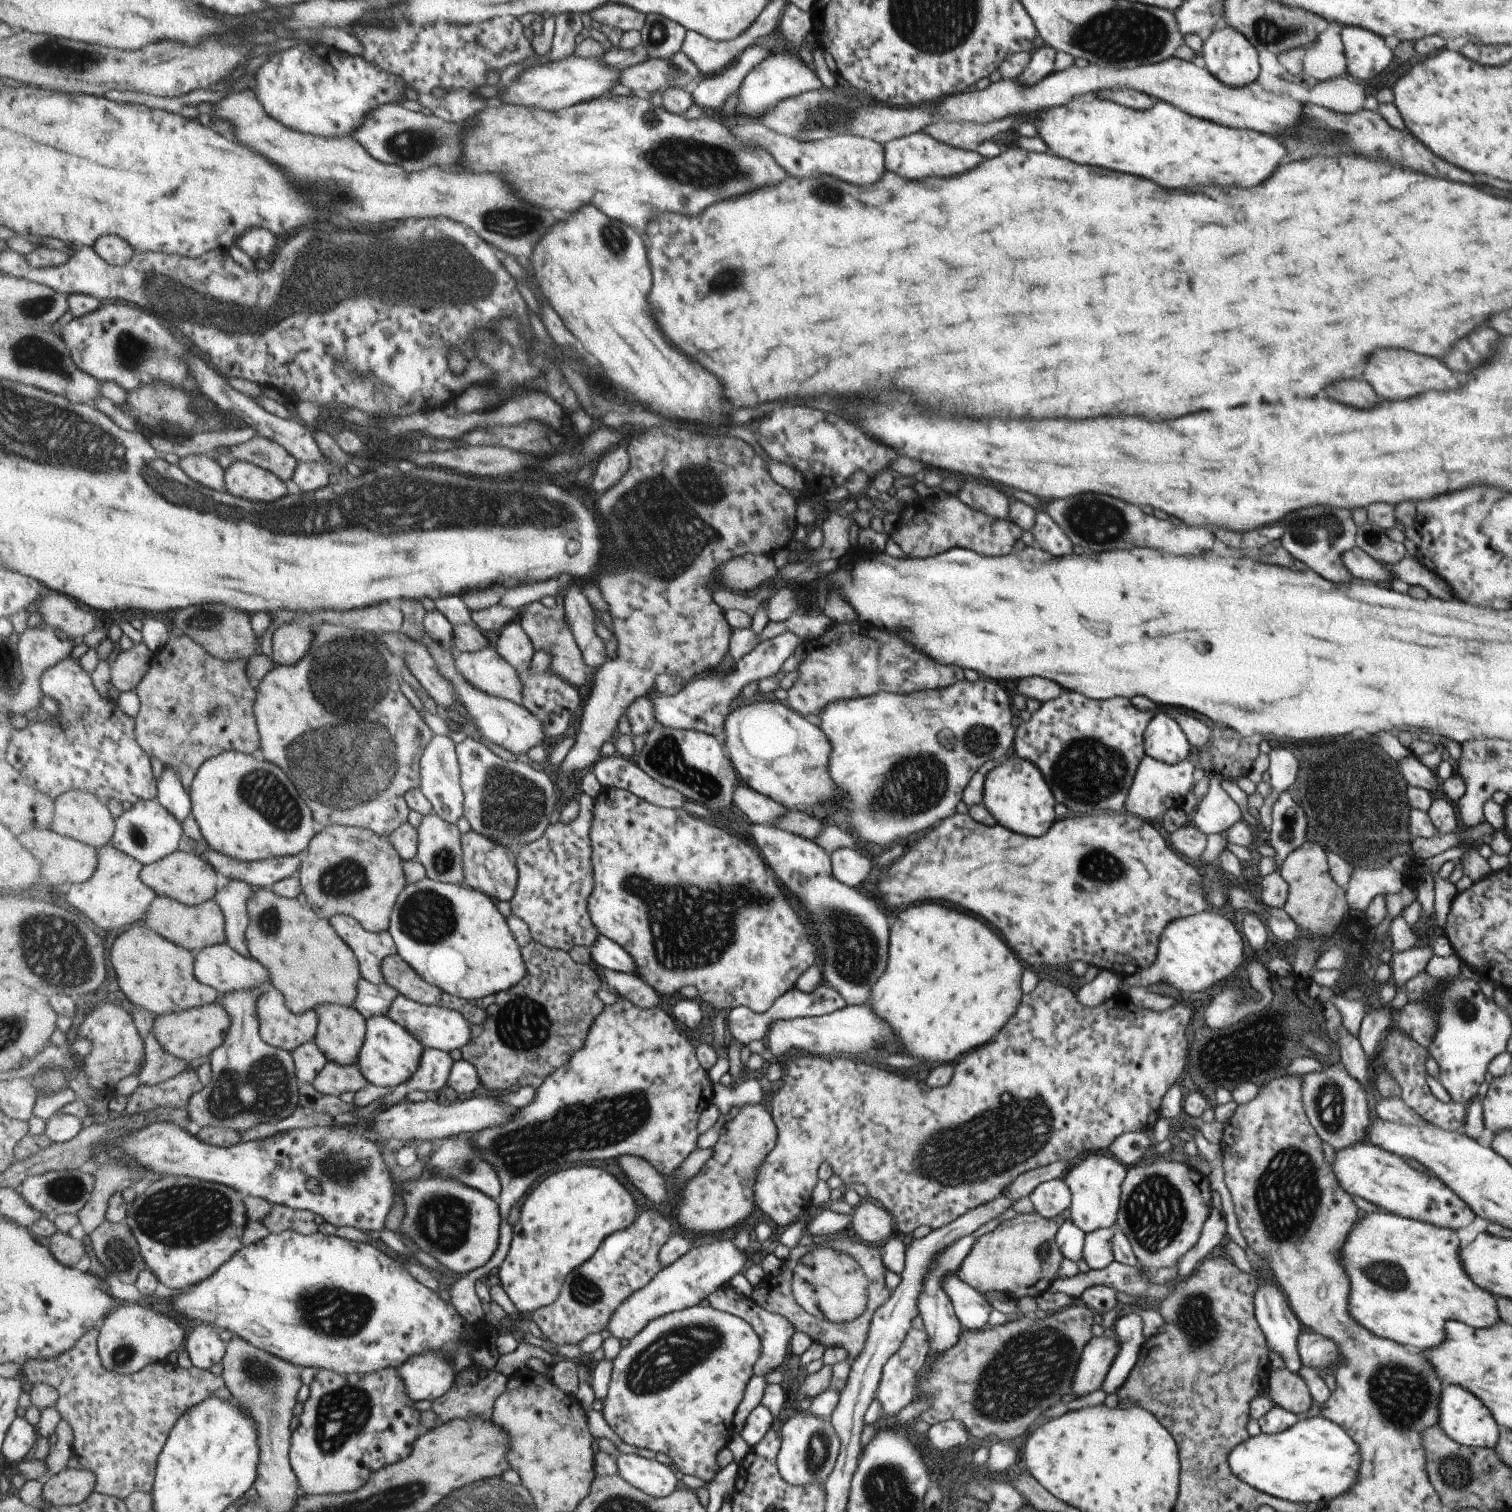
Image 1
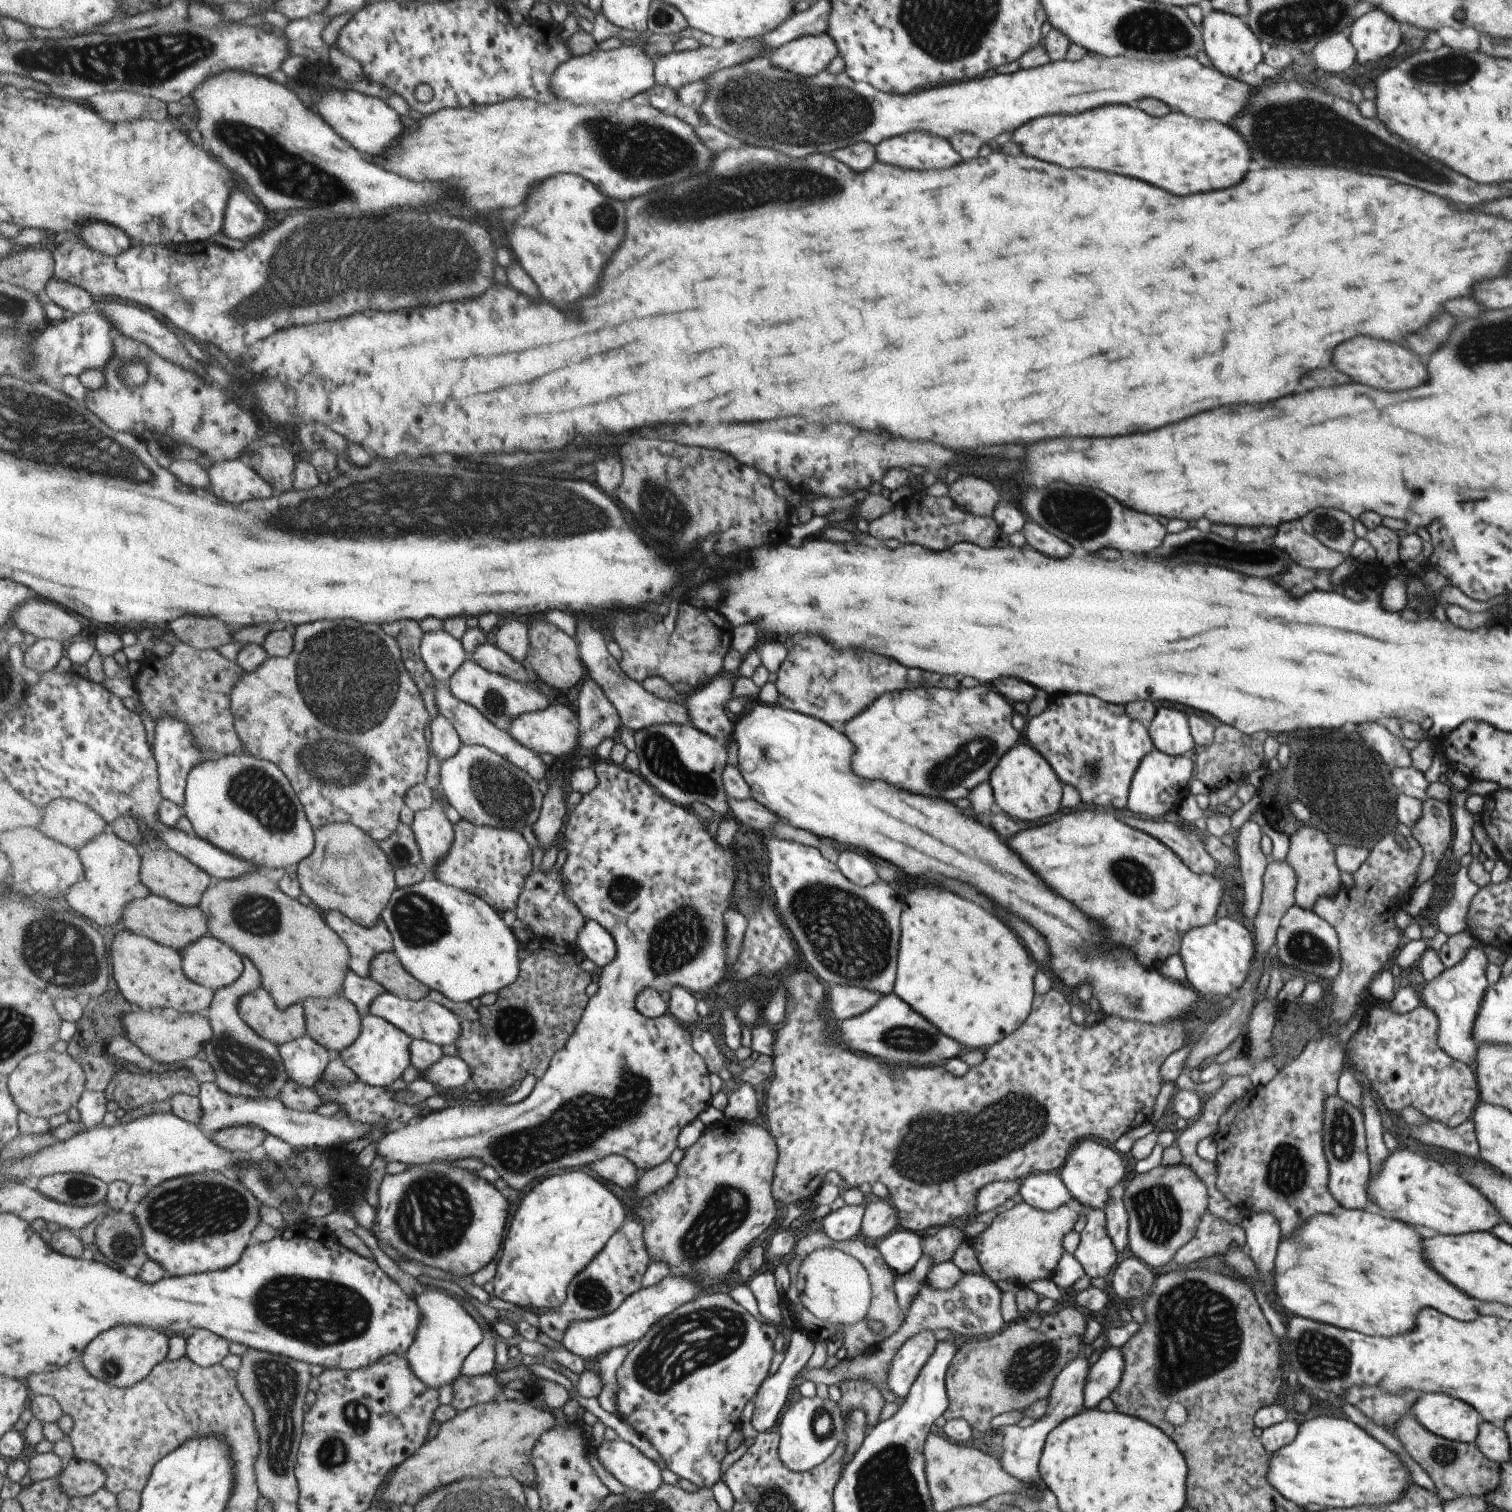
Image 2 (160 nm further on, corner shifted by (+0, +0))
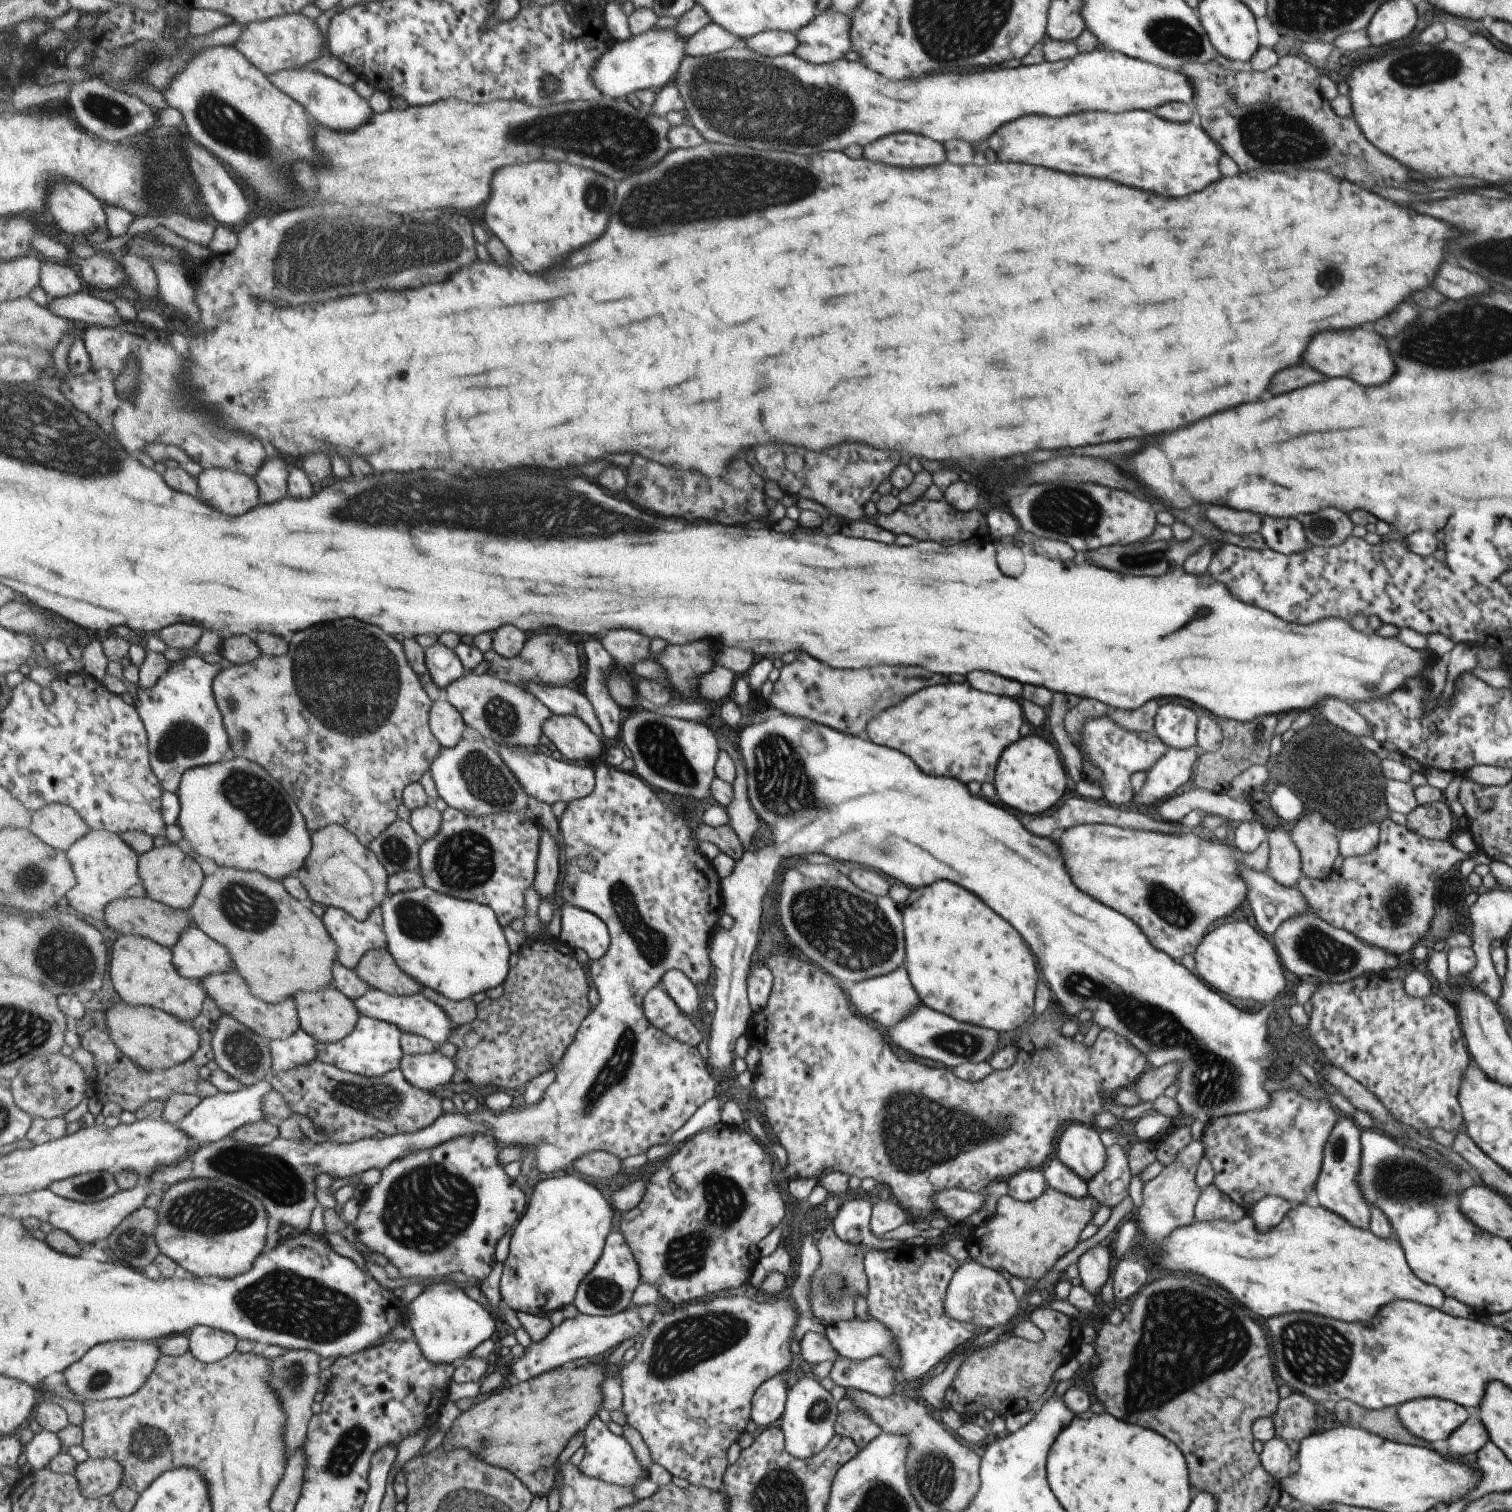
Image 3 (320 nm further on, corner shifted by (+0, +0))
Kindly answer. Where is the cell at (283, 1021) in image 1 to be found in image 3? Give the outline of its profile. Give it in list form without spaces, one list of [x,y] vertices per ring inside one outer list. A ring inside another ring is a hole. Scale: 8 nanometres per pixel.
[[[236,970],[207,976],[202,982],[205,984],[207,992],[209,992],[209,997],[217,1002],[223,1013],[233,1016],[235,1020],[239,1020],[247,1028],[255,1030],[259,1036],[263,1036],[270,1042],[274,1039],[287,1040],[287,1038],[294,1036],[295,1032],[302,1029],[298,1006],[293,997],[277,1004],[269,1004],[251,992],[251,986],[247,984],[247,980],[241,974],[238,974]]]

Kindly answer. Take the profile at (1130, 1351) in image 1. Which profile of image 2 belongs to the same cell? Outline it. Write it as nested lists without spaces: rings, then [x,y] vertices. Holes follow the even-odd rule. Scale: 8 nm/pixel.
[[[1107,1348],[1099,1357],[1099,1362],[1088,1368],[1082,1388],[1082,1403],[1085,1409],[1095,1408],[1103,1398],[1108,1397],[1120,1379],[1123,1363],[1118,1348]]]

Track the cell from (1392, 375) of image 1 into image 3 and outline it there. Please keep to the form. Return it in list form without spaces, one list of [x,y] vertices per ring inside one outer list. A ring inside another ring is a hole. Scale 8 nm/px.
[[[1361,326],[1349,328],[1349,330],[1327,330],[1315,334],[1303,352],[1303,362],[1307,362],[1313,370],[1333,378],[1333,376],[1345,376],[1355,380],[1361,386],[1375,386],[1383,384],[1393,374],[1393,362],[1387,354],[1387,346],[1381,336],[1377,336],[1371,330],[1363,330]]]

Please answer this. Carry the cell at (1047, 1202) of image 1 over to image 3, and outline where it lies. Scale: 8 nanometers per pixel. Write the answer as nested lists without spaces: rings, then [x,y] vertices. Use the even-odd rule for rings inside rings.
[[[1038,1168],[1018,1171],[1005,1181],[1007,1183],[1006,1196],[1021,1202],[1039,1198],[1048,1187]]]

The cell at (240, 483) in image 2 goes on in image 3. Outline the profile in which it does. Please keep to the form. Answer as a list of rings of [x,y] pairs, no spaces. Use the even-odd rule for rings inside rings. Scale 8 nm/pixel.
[[[227,468],[204,469],[198,475],[198,487],[199,498],[229,516],[245,514],[262,504],[258,482],[243,472]]]

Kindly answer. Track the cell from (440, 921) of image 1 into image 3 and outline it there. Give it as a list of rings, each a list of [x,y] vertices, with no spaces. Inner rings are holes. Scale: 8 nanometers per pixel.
[[[423,886],[389,896],[382,910],[388,952],[398,962],[398,966],[414,977],[423,988],[431,988],[453,1002],[461,1002],[479,992],[485,993],[486,990],[505,984],[510,976],[511,948],[505,938],[503,924],[493,908]]]

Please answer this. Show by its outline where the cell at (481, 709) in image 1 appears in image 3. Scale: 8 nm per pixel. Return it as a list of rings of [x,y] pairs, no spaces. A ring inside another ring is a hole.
[[[553,714],[543,722],[543,734],[567,760],[590,758],[596,762],[603,757],[603,740],[577,716]]]

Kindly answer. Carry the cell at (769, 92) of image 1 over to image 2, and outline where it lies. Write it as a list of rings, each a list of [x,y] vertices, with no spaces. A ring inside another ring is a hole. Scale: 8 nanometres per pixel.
[[[825,31],[815,33],[814,35],[801,35],[796,39],[790,40],[782,44],[779,48],[774,50],[769,60],[772,65],[792,72],[801,77],[810,77],[816,75],[818,72],[825,70],[827,64],[838,55],[838,48],[835,41]]]

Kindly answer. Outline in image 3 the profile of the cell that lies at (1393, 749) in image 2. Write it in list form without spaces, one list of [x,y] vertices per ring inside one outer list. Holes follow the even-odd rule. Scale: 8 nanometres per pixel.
[[[1327,698],[1325,702],[1321,702],[1321,706],[1317,704],[1315,708],[1317,708],[1317,714],[1321,714],[1325,720],[1331,720],[1331,724],[1339,724],[1339,728],[1343,728],[1355,736],[1373,738],[1371,728],[1367,728],[1365,720],[1361,720],[1361,716],[1357,712],[1353,712],[1345,702]]]

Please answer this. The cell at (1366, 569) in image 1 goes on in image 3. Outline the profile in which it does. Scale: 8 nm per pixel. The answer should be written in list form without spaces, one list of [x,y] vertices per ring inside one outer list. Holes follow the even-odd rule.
[[[1261,516],[1261,536],[1273,552],[1281,555],[1303,552],[1309,544],[1303,540],[1301,524],[1295,518],[1265,518]]]

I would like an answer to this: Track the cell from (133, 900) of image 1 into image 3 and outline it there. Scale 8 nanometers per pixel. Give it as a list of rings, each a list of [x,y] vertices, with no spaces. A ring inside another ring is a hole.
[[[90,830],[89,834],[75,842],[67,851],[71,865],[74,866],[78,884],[67,894],[68,903],[81,914],[99,919],[105,916],[109,904],[115,900],[131,897],[148,897],[146,885],[139,873],[140,857],[123,840],[122,836],[107,830]]]

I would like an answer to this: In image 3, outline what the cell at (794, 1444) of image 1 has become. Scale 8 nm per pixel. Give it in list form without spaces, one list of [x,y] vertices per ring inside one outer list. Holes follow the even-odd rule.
[[[803,1376],[791,1387],[787,1387],[784,1410],[781,1414],[782,1430],[785,1437],[787,1454],[795,1461],[804,1461],[825,1448],[825,1444],[835,1435],[835,1420],[837,1418],[836,1403],[830,1393],[819,1386],[814,1376]]]

